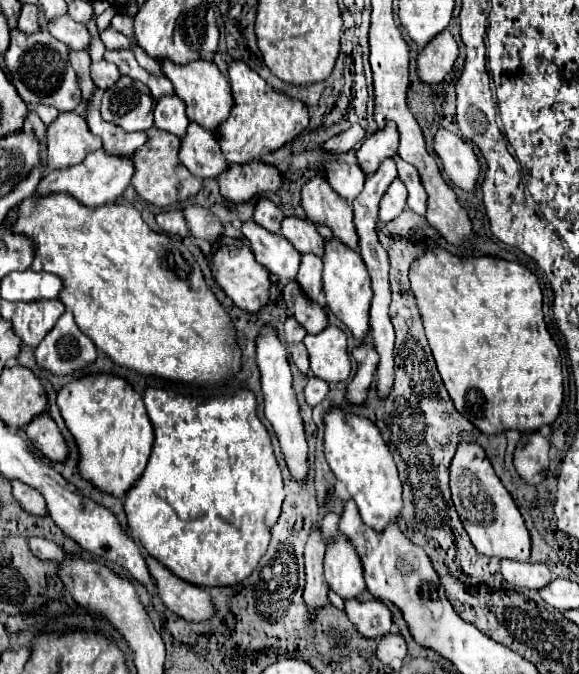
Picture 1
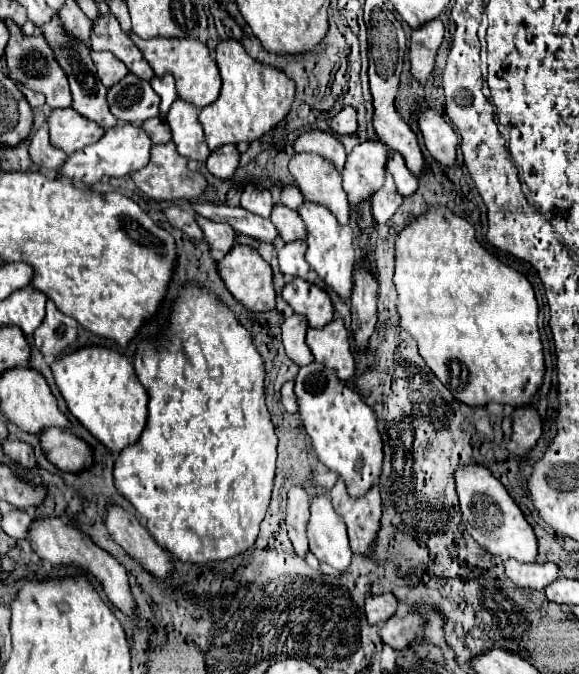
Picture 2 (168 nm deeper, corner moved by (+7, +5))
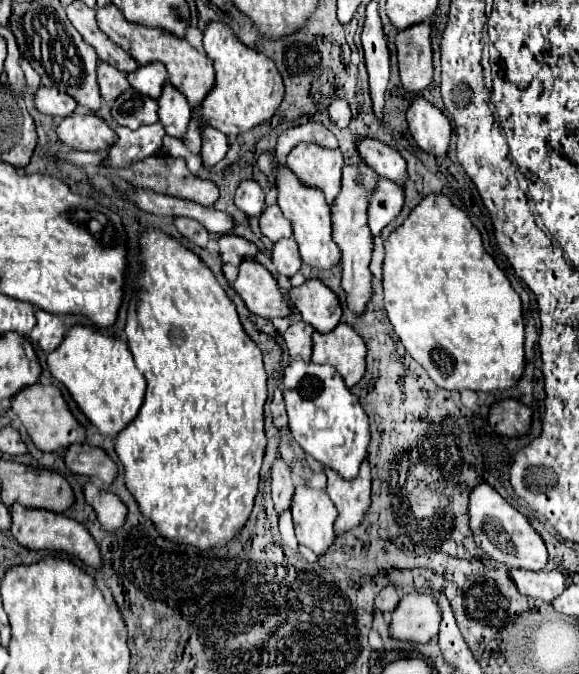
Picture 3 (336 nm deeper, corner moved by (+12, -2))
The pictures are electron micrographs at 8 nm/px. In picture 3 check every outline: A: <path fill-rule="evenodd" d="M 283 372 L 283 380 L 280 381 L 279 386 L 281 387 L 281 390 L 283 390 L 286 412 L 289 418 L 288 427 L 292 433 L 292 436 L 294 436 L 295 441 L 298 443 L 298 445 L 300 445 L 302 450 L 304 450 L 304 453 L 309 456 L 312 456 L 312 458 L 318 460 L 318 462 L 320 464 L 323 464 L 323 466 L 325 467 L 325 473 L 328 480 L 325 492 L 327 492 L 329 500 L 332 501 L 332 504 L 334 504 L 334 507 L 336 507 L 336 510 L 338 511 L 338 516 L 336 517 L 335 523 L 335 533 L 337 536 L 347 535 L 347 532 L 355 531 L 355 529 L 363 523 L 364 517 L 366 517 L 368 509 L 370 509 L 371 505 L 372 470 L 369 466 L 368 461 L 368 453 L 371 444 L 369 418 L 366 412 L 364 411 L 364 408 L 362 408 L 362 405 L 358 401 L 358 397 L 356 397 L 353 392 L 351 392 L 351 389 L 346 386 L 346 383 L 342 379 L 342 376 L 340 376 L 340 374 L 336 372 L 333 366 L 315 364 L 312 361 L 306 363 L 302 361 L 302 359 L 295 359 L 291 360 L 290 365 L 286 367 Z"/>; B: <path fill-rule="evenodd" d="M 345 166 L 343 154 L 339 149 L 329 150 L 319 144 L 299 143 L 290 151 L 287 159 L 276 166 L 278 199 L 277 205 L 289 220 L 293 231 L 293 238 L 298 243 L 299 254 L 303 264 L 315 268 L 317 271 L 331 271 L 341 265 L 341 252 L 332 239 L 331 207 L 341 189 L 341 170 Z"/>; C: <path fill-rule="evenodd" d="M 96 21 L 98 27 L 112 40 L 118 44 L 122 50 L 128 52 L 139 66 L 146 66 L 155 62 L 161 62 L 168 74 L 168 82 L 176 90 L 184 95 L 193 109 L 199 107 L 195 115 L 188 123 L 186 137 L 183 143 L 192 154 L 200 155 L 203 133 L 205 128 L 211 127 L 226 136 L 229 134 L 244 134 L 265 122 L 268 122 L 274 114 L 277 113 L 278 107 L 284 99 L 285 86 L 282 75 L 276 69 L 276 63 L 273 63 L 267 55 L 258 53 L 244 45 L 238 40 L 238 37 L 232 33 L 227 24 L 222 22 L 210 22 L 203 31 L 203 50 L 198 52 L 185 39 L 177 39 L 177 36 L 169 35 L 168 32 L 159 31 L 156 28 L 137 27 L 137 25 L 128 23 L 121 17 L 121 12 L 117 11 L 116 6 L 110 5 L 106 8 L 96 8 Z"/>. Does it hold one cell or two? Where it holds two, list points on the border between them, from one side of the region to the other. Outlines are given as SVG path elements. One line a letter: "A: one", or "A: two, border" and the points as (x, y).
A: two, border (367, 460), (359, 466), (357, 476), (351, 480), (345, 479), (329, 467), (325, 468)
B: two, border (285, 161), (285, 165), (302, 183), (317, 188), (323, 194), (325, 202), (330, 207)
C: two, border (204, 52), (212, 64), (215, 72), (215, 81), (199, 106)

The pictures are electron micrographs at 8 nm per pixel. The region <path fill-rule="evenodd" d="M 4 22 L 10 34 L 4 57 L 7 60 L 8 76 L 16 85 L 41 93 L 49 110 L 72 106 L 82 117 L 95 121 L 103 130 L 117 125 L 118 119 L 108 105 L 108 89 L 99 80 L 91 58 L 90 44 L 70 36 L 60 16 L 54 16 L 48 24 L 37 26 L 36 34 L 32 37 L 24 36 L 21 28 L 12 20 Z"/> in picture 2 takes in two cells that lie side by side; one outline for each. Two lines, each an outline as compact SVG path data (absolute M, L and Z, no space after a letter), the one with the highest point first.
M56 15L48 24L37 26L36 34L44 36L49 47L53 49L53 57L56 57L57 64L68 77L70 93L72 94L72 107L80 113L86 120L95 121L103 130L111 129L118 123L110 111L107 101L108 89L101 83L96 73L96 67L91 58L91 48L88 42L78 40L66 32L65 26L62 25L60 16Z
M4 20L9 29L9 40L4 52L7 60L8 76L18 86L28 87L39 92L46 99L46 107L49 110L60 109L72 106L72 94L67 75L57 64L56 57L53 57L53 49L49 47L44 36L34 34L32 37L24 36L21 28L12 20Z

